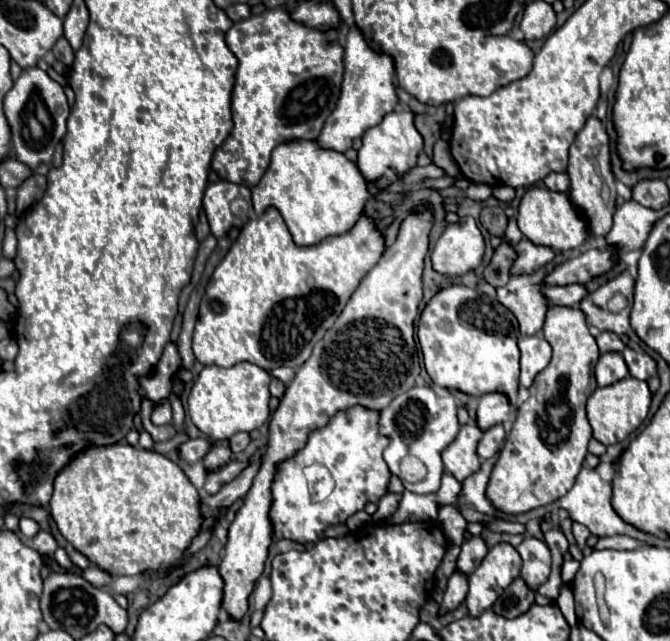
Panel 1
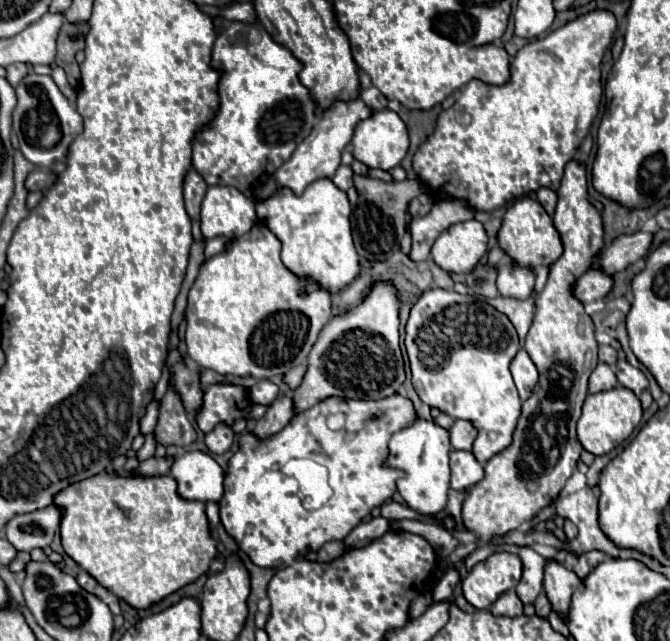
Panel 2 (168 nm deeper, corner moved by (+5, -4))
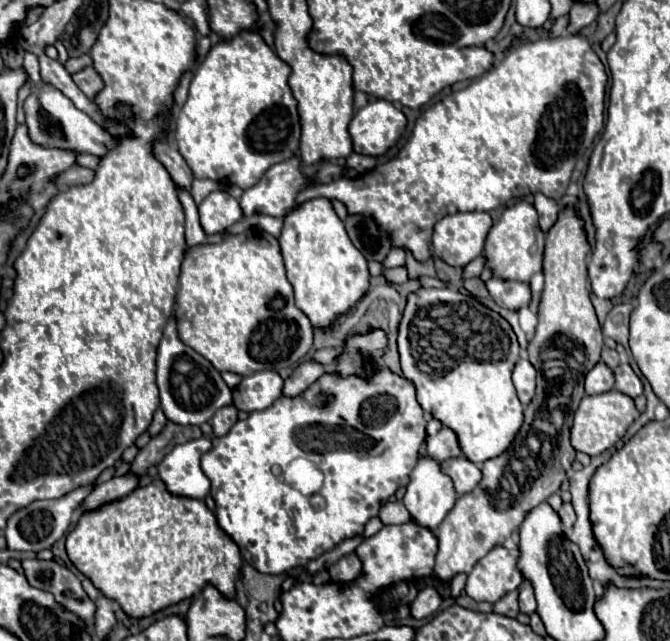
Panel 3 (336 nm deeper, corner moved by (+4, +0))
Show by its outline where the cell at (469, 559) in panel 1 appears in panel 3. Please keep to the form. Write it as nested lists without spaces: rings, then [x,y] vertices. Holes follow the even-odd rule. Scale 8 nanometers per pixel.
[[[428,586],[428,588],[420,590],[420,594],[416,596],[416,600],[412,602],[410,616],[416,618],[416,620],[424,620],[424,618],[432,616],[440,608],[440,604],[442,604],[440,594],[432,586]]]

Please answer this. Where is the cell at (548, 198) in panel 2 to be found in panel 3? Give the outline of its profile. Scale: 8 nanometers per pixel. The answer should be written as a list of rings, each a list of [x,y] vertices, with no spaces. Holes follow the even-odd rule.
[[[534,194],[534,208],[540,216],[540,230],[548,232],[548,228],[552,228],[552,224],[556,224],[558,220],[558,204],[544,194]]]

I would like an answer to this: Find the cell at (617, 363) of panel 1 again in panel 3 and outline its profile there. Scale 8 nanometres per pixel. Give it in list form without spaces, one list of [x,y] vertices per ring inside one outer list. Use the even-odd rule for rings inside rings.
[[[598,362],[586,374],[586,382],[584,382],[586,394],[602,394],[602,392],[610,392],[612,388],[614,388],[614,374],[612,374],[612,370],[604,362]]]

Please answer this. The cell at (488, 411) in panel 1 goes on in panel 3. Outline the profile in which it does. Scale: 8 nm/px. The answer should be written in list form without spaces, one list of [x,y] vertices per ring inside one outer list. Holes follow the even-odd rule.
[[[442,428],[436,436],[428,436],[426,438],[426,456],[432,456],[432,460],[436,460],[436,462],[444,462],[448,458],[462,456],[456,434],[450,428]]]

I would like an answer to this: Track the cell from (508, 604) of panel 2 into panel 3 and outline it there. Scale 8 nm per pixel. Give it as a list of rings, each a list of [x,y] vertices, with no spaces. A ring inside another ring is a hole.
[[[518,590],[514,592],[508,592],[504,598],[500,598],[496,604],[494,604],[494,612],[496,614],[502,614],[502,616],[508,616],[508,618],[516,618],[518,616]]]

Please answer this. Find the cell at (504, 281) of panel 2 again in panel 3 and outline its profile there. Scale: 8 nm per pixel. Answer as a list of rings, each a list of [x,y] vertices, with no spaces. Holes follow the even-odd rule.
[[[500,278],[486,280],[486,288],[492,300],[508,310],[520,310],[530,304],[530,286],[524,282],[510,282]]]

